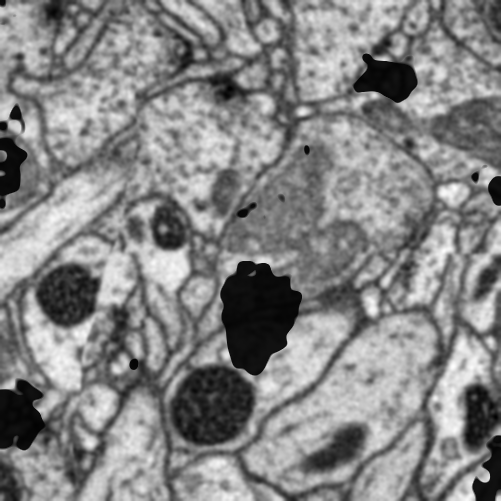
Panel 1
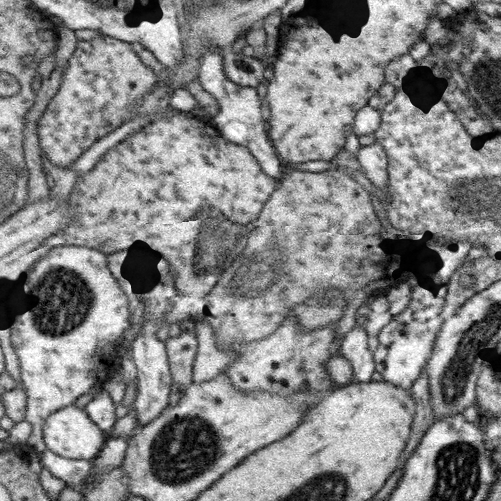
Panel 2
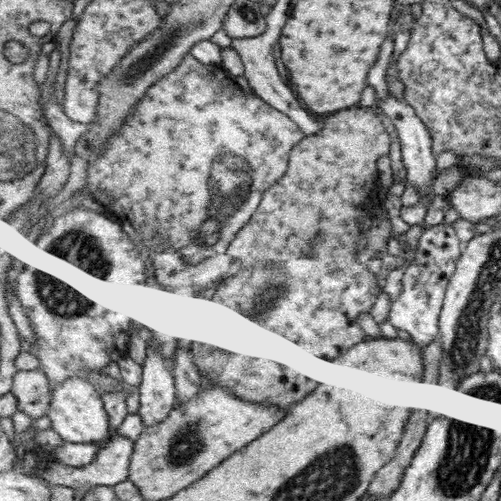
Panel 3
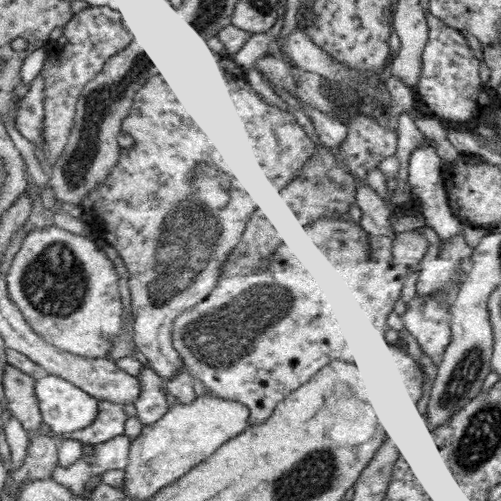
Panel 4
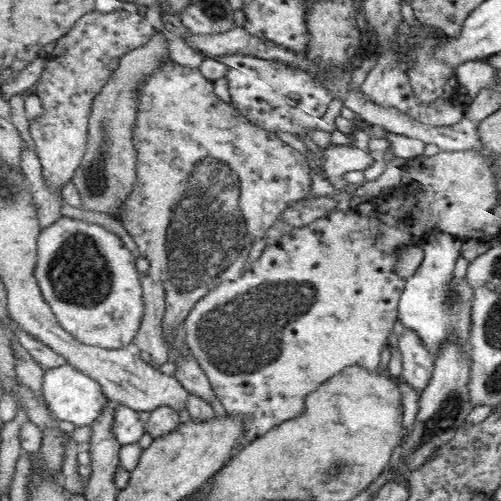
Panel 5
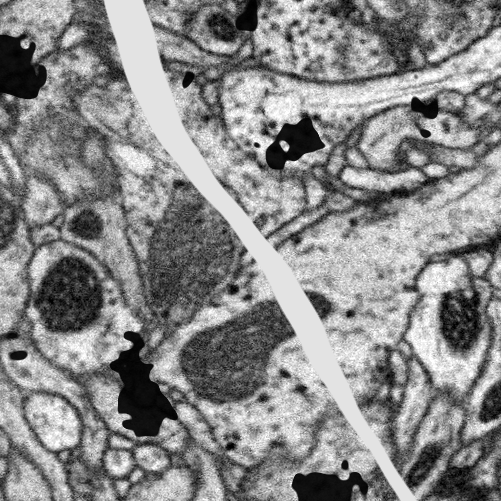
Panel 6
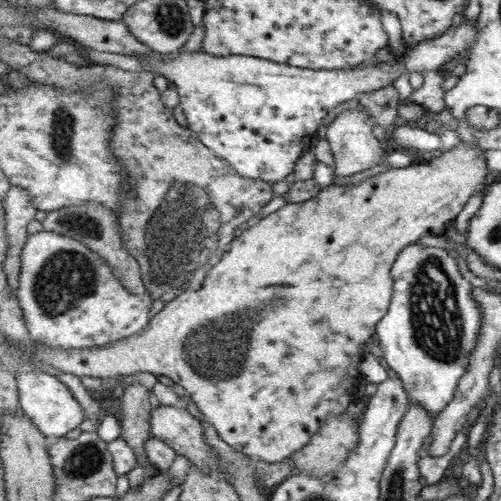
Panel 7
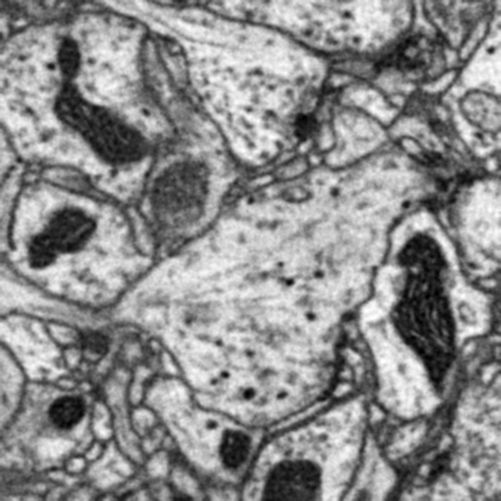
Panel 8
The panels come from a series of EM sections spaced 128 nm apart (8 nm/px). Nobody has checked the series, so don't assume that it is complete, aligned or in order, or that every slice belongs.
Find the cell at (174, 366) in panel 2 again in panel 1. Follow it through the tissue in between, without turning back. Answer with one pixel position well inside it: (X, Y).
(199, 294)

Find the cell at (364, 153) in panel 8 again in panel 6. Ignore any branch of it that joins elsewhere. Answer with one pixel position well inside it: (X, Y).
(385, 135)

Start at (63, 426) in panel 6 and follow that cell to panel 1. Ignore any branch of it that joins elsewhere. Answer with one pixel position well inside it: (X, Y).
(99, 404)

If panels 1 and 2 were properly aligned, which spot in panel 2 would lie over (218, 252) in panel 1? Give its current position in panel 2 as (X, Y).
(208, 296)

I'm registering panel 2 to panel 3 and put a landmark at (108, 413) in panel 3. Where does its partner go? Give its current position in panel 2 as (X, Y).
(94, 425)

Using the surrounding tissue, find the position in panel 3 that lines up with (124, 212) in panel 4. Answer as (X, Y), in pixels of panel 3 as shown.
(139, 195)

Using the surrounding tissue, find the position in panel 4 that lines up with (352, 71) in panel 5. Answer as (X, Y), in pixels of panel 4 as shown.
(376, 66)

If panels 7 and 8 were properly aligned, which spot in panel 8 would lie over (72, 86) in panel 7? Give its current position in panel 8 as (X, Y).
(84, 39)

